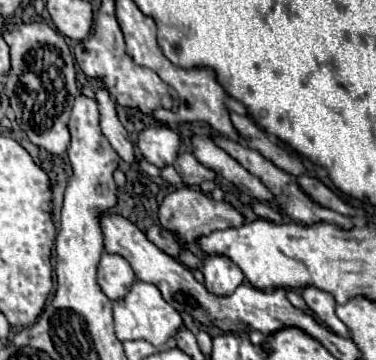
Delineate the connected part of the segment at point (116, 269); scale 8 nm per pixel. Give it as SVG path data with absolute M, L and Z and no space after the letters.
M103 252L101 262L99 262L97 280L99 280L101 290L107 294L107 298L117 300L129 292L131 284L135 282L135 274L123 256Z

